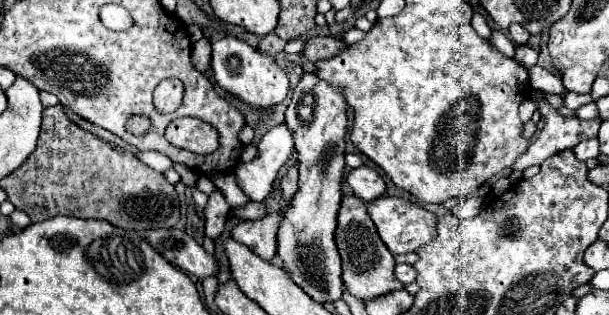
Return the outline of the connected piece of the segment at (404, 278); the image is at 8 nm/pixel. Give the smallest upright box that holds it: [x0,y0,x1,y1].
[396,263,416,285]

